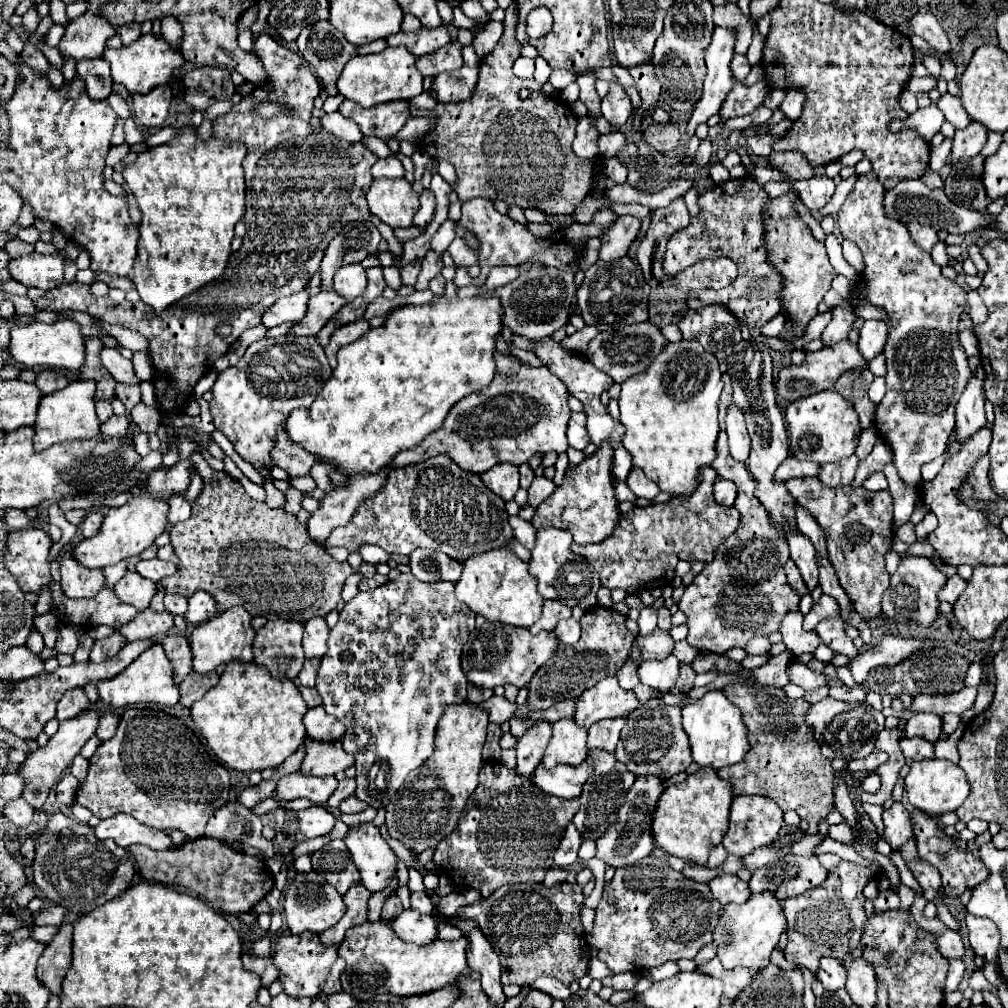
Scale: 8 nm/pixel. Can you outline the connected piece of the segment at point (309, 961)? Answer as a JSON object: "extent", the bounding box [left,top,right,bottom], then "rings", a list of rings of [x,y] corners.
{"extent":[273,932,345,998],"rings":[[[303,932],[303,934],[297,934],[297,936],[295,934],[281,936],[275,944],[275,950],[273,950],[273,964],[279,970],[279,980],[283,984],[283,992],[289,994],[289,996],[311,996],[311,998],[319,996],[321,992],[325,992],[325,994],[341,992],[341,980],[339,978],[341,978],[341,972],[345,968],[345,960],[341,960],[337,956],[337,948],[339,946],[333,946],[333,948],[323,946],[317,934],[305,934]]]}

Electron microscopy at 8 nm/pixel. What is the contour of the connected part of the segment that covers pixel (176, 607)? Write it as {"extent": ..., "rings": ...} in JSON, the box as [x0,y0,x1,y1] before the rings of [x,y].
{"extent":[165,594,187,616],"rings":[[[167,594],[167,596],[165,596],[165,610],[167,610],[169,614],[179,614],[179,616],[183,616],[185,610],[187,610],[187,598],[177,596],[177,594]]]}

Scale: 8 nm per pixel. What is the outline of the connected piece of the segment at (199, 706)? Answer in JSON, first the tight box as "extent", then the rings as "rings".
{"extent":[191,660,307,772],"rings":[[[235,660],[225,666],[219,684],[191,706],[191,720],[225,766],[237,772],[253,772],[275,768],[297,750],[307,736],[303,726],[305,712],[307,704],[295,682],[273,680],[265,668]]]}

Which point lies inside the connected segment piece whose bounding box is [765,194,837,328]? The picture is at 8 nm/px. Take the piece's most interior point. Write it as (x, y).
(803, 261)

